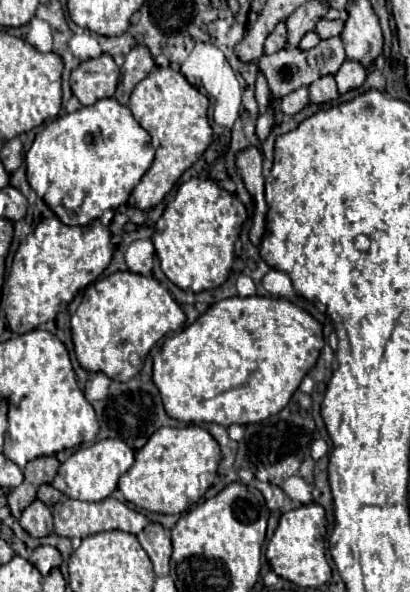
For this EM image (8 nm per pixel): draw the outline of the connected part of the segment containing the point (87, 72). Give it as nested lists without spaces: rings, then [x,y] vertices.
[[[104,53],[96,59],[80,63],[70,75],[70,87],[82,105],[94,105],[98,99],[114,95],[118,77],[118,65]]]

